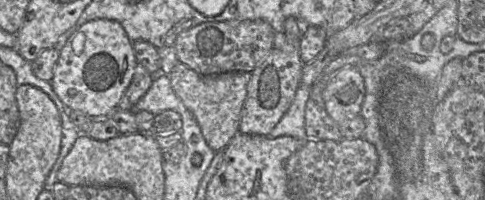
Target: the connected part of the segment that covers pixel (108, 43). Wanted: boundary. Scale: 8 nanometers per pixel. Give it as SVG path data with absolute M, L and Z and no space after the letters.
M95 19L83 24L59 52L51 86L69 109L93 119L105 119L120 102L137 65L132 41L121 24L109 19Z

